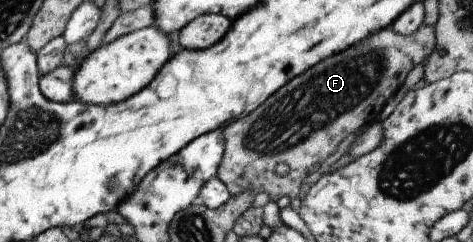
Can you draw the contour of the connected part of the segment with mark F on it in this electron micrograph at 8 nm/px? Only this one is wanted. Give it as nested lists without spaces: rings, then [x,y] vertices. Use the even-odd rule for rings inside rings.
[[[423,25],[408,36],[395,33],[389,27],[372,33],[339,55],[319,61],[319,65],[307,69],[303,75],[285,83],[255,111],[222,128],[225,147],[223,147],[223,159],[215,176],[227,186],[230,197],[235,197],[243,191],[253,191],[255,194],[265,191],[271,201],[277,201],[283,195],[294,198],[301,191],[301,181],[309,175],[309,171],[315,165],[334,155],[338,145],[347,135],[353,135],[361,127],[377,120],[385,101],[403,87],[415,65],[429,59],[435,44],[436,27],[433,25]],[[279,163],[285,163],[289,167],[289,173],[285,177],[275,173],[275,167]]]

